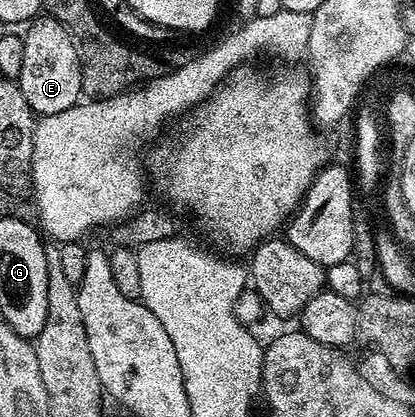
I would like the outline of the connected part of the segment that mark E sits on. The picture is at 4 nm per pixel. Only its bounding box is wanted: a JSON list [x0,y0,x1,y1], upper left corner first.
[19,16,82,116]

